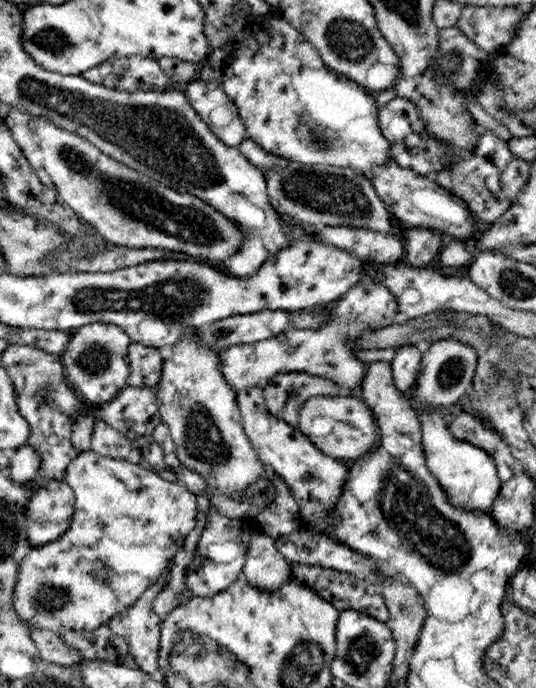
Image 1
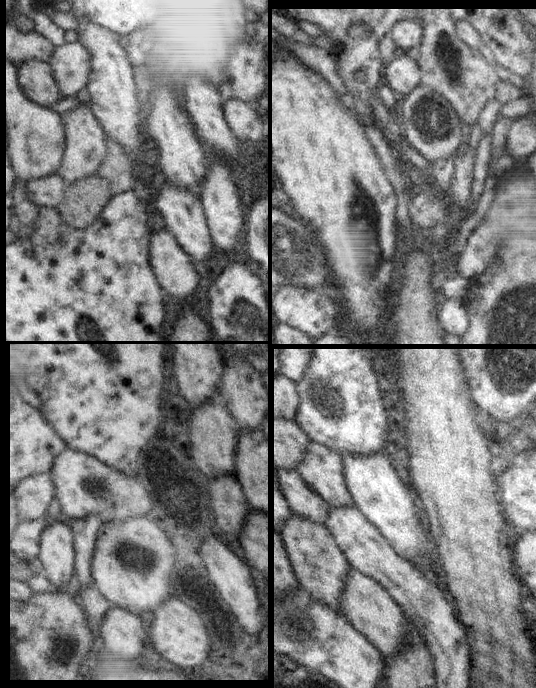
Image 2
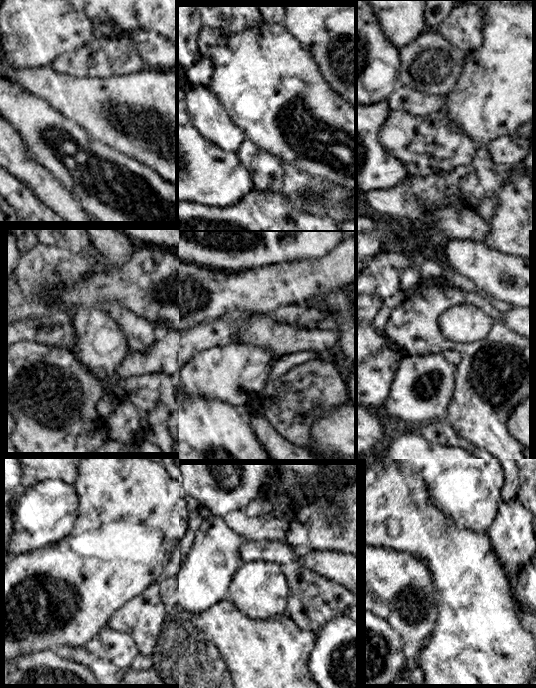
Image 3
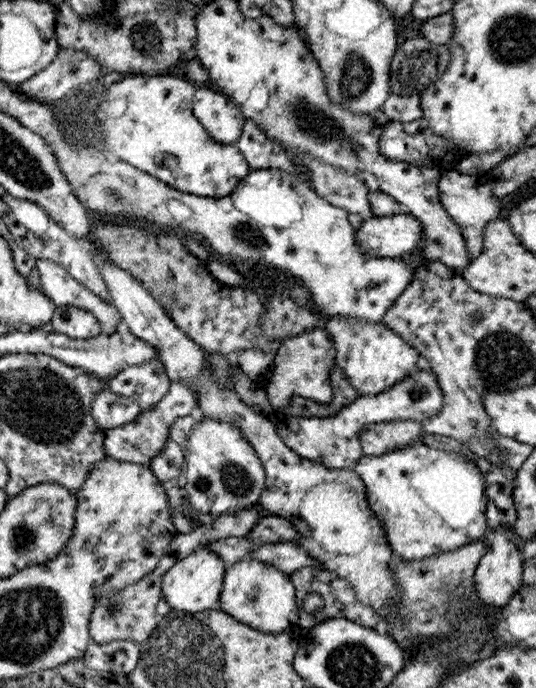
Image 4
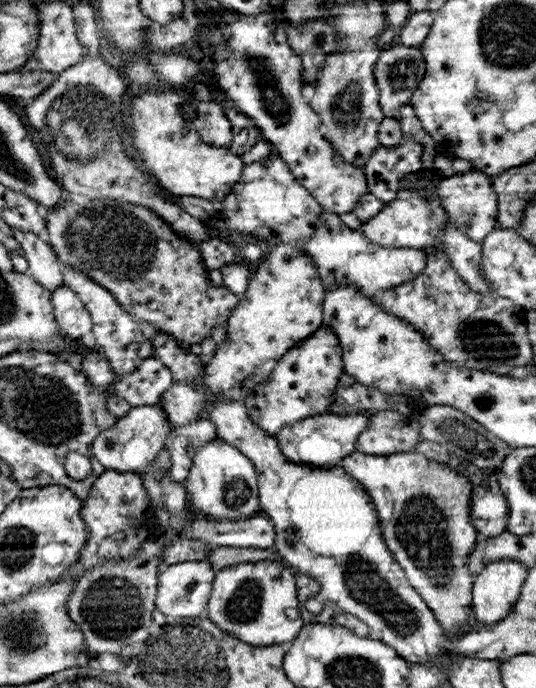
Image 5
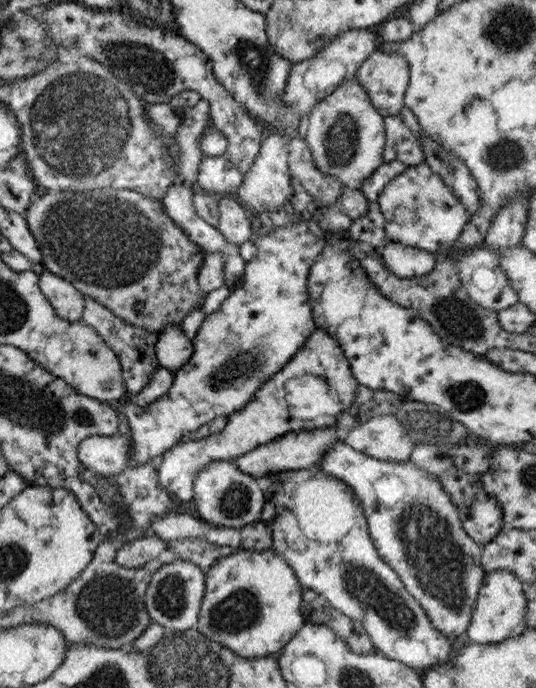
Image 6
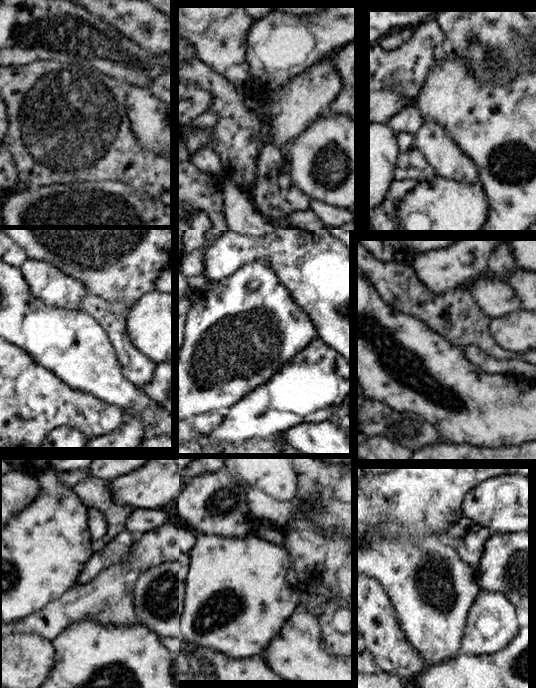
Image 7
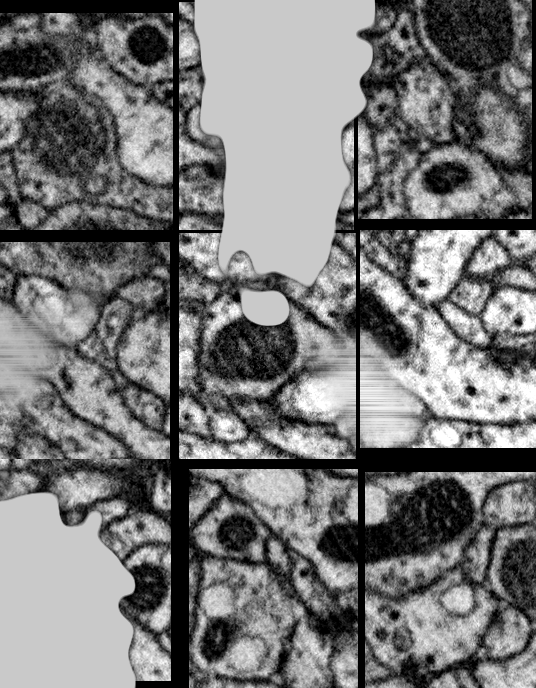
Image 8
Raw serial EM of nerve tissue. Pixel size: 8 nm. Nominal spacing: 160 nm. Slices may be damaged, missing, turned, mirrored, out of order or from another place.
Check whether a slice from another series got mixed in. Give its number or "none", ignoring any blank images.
2

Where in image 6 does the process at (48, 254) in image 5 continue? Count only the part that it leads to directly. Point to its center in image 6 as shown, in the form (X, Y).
(13, 226)

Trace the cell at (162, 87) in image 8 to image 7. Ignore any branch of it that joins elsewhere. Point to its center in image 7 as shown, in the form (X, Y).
(184, 102)

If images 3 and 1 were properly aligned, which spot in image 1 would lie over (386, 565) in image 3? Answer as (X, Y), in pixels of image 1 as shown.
(378, 570)

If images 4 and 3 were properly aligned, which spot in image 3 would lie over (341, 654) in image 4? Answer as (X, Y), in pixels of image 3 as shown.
(339, 660)

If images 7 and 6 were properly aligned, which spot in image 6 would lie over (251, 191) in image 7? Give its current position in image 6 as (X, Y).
(255, 183)

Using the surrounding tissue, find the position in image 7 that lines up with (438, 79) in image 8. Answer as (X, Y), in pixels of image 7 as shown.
(454, 102)

